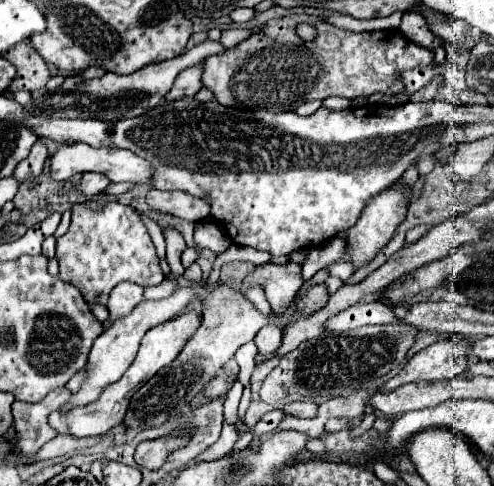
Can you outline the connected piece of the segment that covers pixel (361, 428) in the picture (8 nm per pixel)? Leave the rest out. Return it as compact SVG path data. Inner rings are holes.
M373 413L366 415L363 418L361 424L353 429L353 432L352 432L353 436L350 436L350 437L352 439L357 439L362 435L364 435L367 431L372 429L375 420L376 420L376 416Z

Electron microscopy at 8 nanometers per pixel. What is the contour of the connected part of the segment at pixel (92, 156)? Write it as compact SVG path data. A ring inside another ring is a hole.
M62 143L54 155L50 157L52 165L50 165L50 175L56 181L68 181L72 175L78 173L88 173L88 171L98 171L104 173L112 183L122 183L122 181L130 181L136 185L152 185L152 167L148 161L144 161L142 157L130 153L128 149L112 149L112 147L90 147L86 143Z

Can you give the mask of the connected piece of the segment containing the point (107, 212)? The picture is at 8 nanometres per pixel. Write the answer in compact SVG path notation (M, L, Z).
M106 203L102 211L74 205L70 229L56 239L56 259L60 263L60 279L78 287L88 305L106 305L110 291L120 281L132 281L142 287L154 287L164 281L146 225L132 207L120 203Z

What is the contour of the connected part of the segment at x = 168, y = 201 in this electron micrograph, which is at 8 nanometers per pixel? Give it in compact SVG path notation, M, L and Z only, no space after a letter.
M150 189L146 195L146 203L158 213L176 215L188 221L202 221L210 215L208 213L210 209L206 205L198 205L196 197L190 197L188 193L182 193L182 191Z

